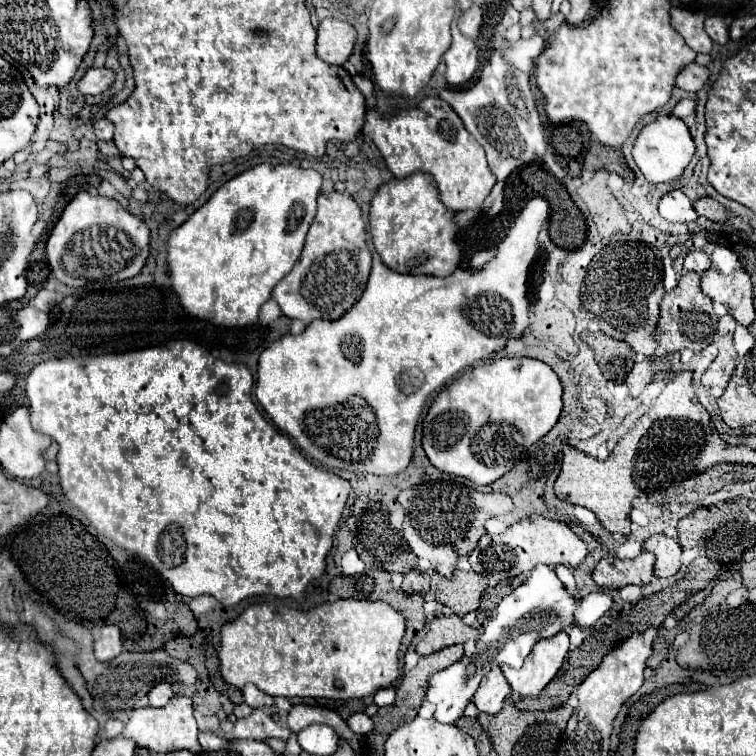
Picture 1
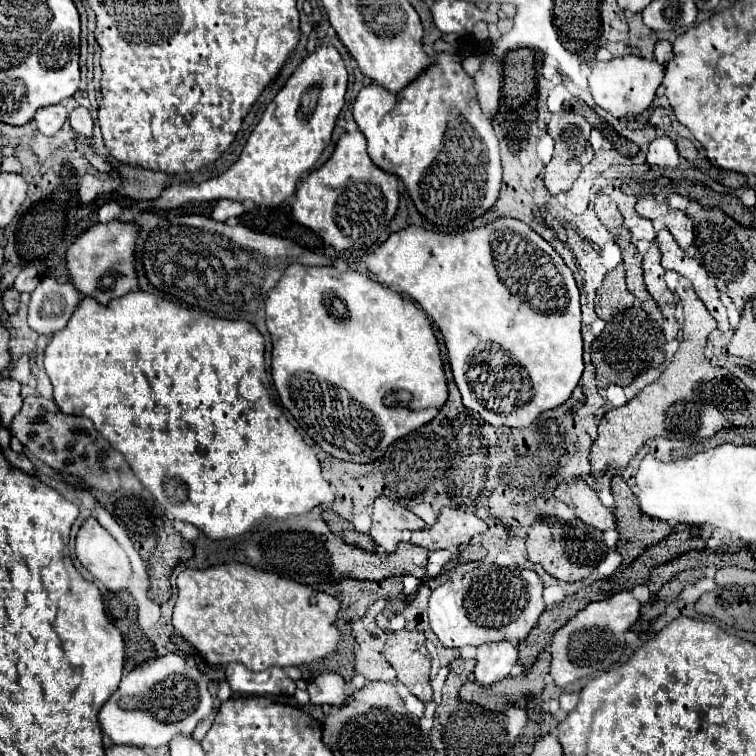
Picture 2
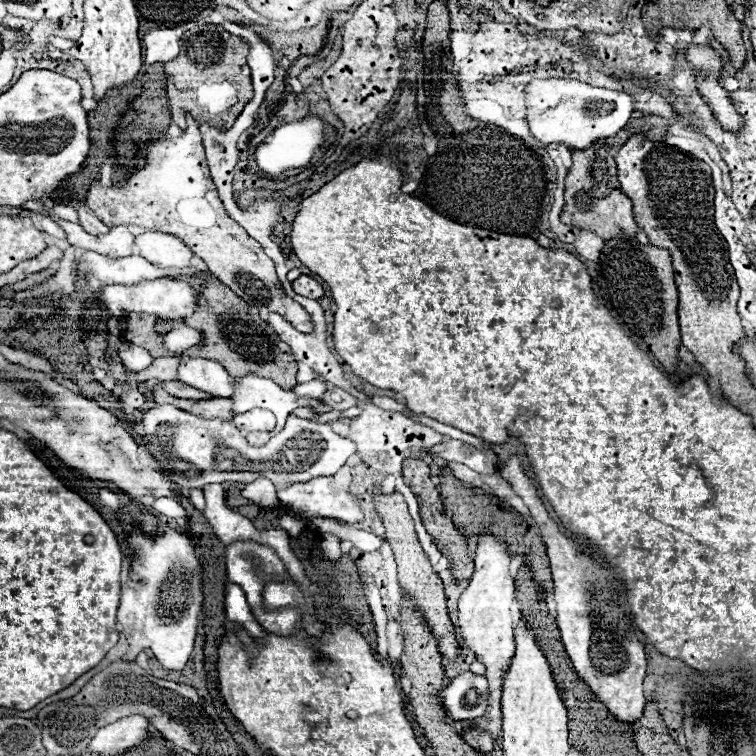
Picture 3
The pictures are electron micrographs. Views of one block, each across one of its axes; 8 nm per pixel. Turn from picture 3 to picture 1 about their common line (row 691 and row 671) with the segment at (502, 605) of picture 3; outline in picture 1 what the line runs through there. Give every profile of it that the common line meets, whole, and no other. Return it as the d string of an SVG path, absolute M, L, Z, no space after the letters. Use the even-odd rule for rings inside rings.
M494 666L480 682L472 702L476 704L476 708L480 712L486 714L496 714L502 710L502 702L504 698L510 694L510 686L506 686L506 678L502 678L502 670L498 666Z

